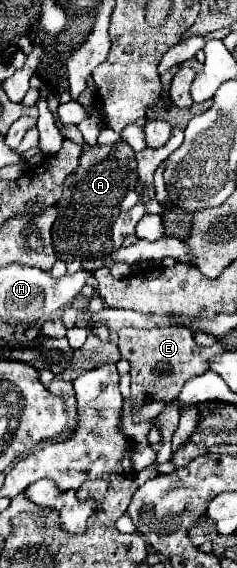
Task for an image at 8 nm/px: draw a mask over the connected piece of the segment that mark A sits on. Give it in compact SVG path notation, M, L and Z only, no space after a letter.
M119 140L117 146L89 146L75 168L73 174L67 176L63 196L57 202L57 220L53 224L53 248L59 260L63 262L73 262L73 260L91 260L91 254L95 250L95 258L103 258L115 250L113 240L111 240L111 226L117 220L119 204L125 198L129 190L135 190L139 182L137 174L137 162L135 162L135 152L125 140Z

